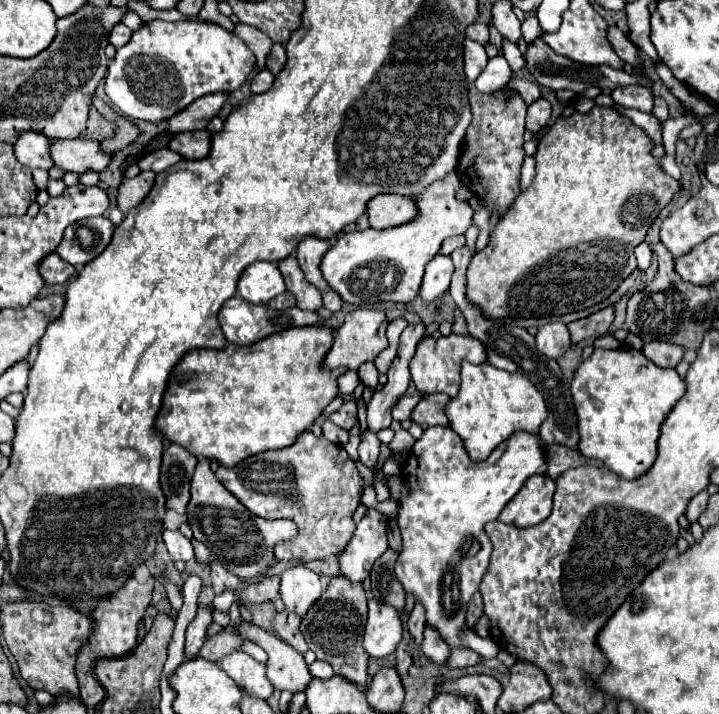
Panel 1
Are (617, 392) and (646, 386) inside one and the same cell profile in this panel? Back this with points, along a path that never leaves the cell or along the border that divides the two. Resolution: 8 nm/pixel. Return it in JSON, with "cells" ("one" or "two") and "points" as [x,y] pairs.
{"cells":"one","points":[[630,383]]}

